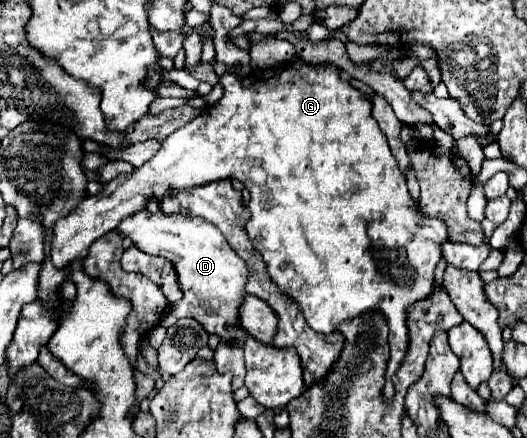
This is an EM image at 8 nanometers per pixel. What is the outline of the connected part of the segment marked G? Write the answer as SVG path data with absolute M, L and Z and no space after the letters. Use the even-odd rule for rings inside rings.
M289 62L277 68L253 70L245 78L223 74L219 82L223 96L217 100L217 108L207 108L199 118L175 130L141 168L117 176L99 194L87 196L73 214L53 224L49 252L53 264L61 270L65 264L85 258L97 238L115 230L123 218L143 210L149 196L161 200L167 190L189 190L205 182L237 178L251 196L247 202L251 218L245 228L253 246L267 262L269 276L297 302L315 332L329 334L343 320L359 316L363 310L381 310L387 316L393 340L385 398L393 398L391 376L407 354L407 308L423 300L431 290L433 272L441 258L441 242L447 240L447 226L441 220L425 218L417 210L387 138L371 116L371 98L341 80L337 66L323 62L321 66L303 64L295 68Z

